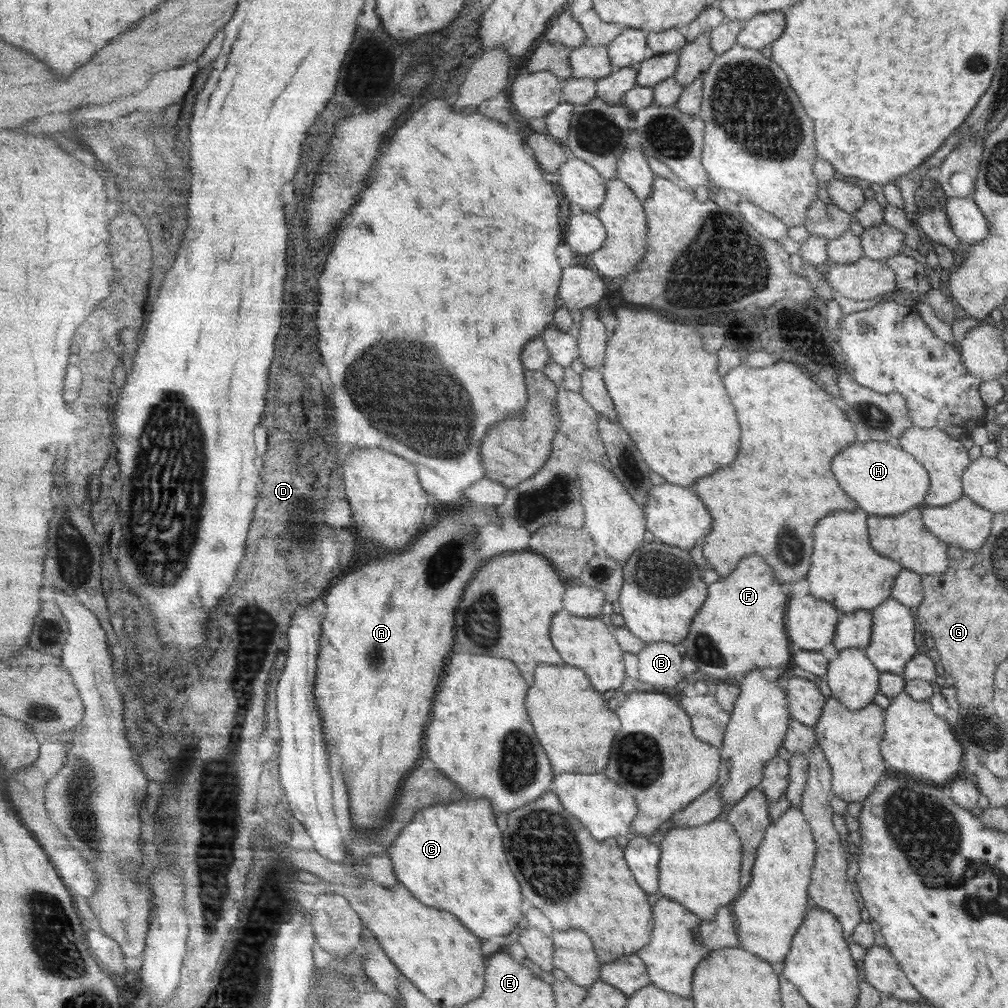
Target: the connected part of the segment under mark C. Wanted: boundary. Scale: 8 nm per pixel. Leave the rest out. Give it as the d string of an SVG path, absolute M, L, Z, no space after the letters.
M467 798L422 809L415 821L402 830L402 836L396 840L390 852L399 880L424 904L446 908L448 912L462 916L461 920L466 926L482 939L496 936L506 939L525 916L522 886L510 868L502 828L498 826L490 799Z

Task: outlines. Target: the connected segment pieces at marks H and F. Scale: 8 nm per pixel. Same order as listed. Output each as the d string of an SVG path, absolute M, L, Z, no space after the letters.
M888 441L852 444L838 452L832 460L832 472L840 488L868 515L896 516L914 507L922 507L930 481L927 470L902 447L894 448Z
M746 556L742 564L737 566L738 572L732 572L732 576L726 576L718 580L716 584L710 584L710 598L697 613L690 628L690 635L681 645L685 656L688 656L696 664L698 670L702 670L708 678L735 678L740 672L748 672L763 668L788 667L790 662L790 640L787 632L784 632L784 614L787 609L787 598L780 584L776 582L772 568L762 562L760 556Z

